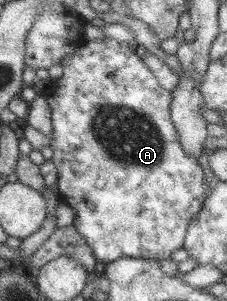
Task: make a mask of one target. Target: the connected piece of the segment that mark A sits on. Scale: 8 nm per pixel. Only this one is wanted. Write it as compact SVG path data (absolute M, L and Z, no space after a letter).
M101 39L101 41L89 41L85 42L79 47L72 55L67 55L65 58L61 59L60 62L61 68L63 68L63 73L61 73L61 77L59 79L48 81L45 89L40 93L41 96L44 97L44 101L47 103L47 106L50 110L50 123L51 123L51 139L50 139L50 149L52 151L52 157L50 158L51 163L53 163L56 171L56 182L55 186L59 195L63 197L63 201L69 205L69 207L73 210L73 227L75 227L79 237L87 243L87 247L91 249L93 253L93 257L95 257L96 261L101 261L101 263L108 264L113 260L119 258L137 258L137 259L146 259L146 260L167 260L169 259L169 254L171 252L181 248L181 244L183 244L183 238L185 237L185 230L187 230L187 224L189 224L189 220L193 217L193 214L196 214L200 207L202 206L202 201L204 197L207 195L210 187L206 187L205 175L203 175L203 169L197 164L197 160L187 156L185 154L185 150L181 147L179 143L179 138L177 132L173 128L172 122L170 121L170 104L172 103L172 95L169 91L164 91L155 80L155 77L152 75L152 72L143 64L143 61L139 56L136 55L136 52L133 48L129 48L111 39Z

